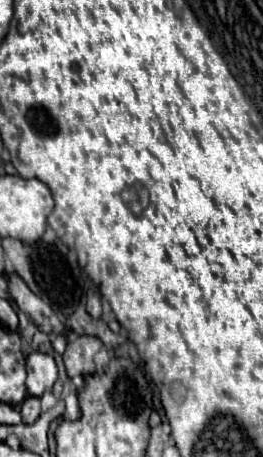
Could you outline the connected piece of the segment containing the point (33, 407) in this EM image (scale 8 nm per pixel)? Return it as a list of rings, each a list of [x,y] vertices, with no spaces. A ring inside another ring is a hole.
[[[27,397],[21,403],[21,413],[23,413],[23,423],[33,423],[37,419],[37,413],[41,413],[41,401],[37,397]]]

